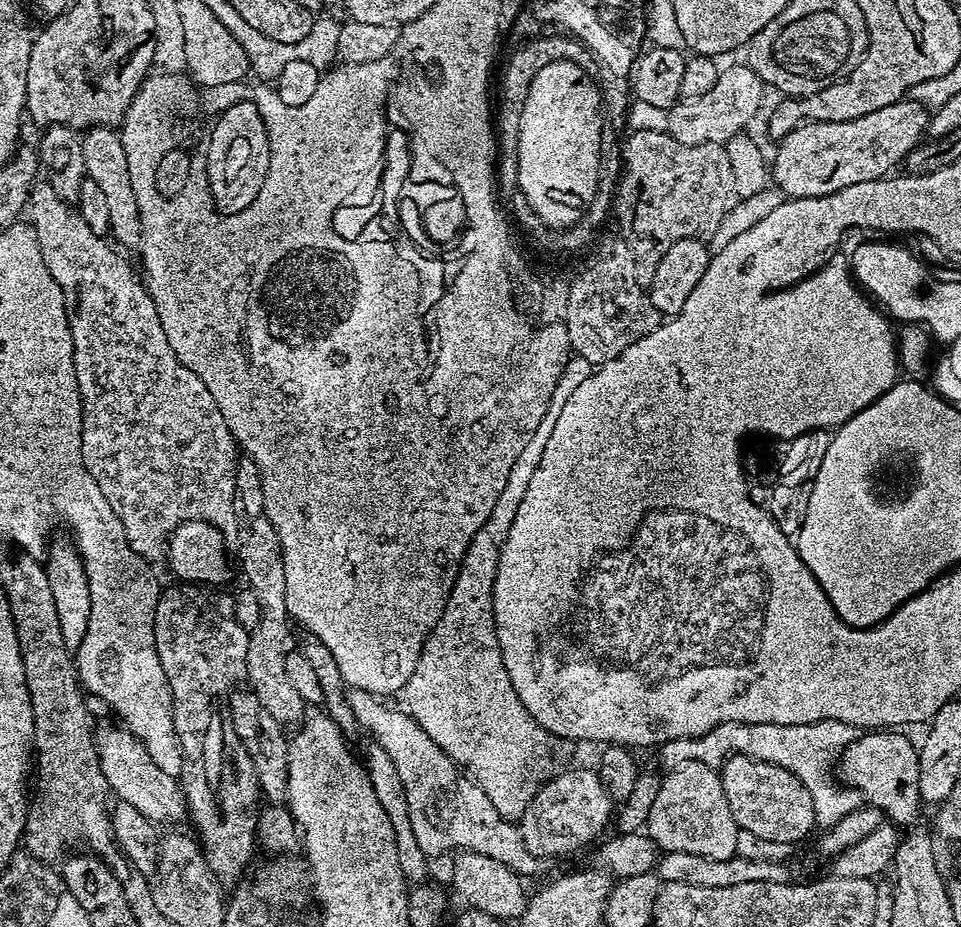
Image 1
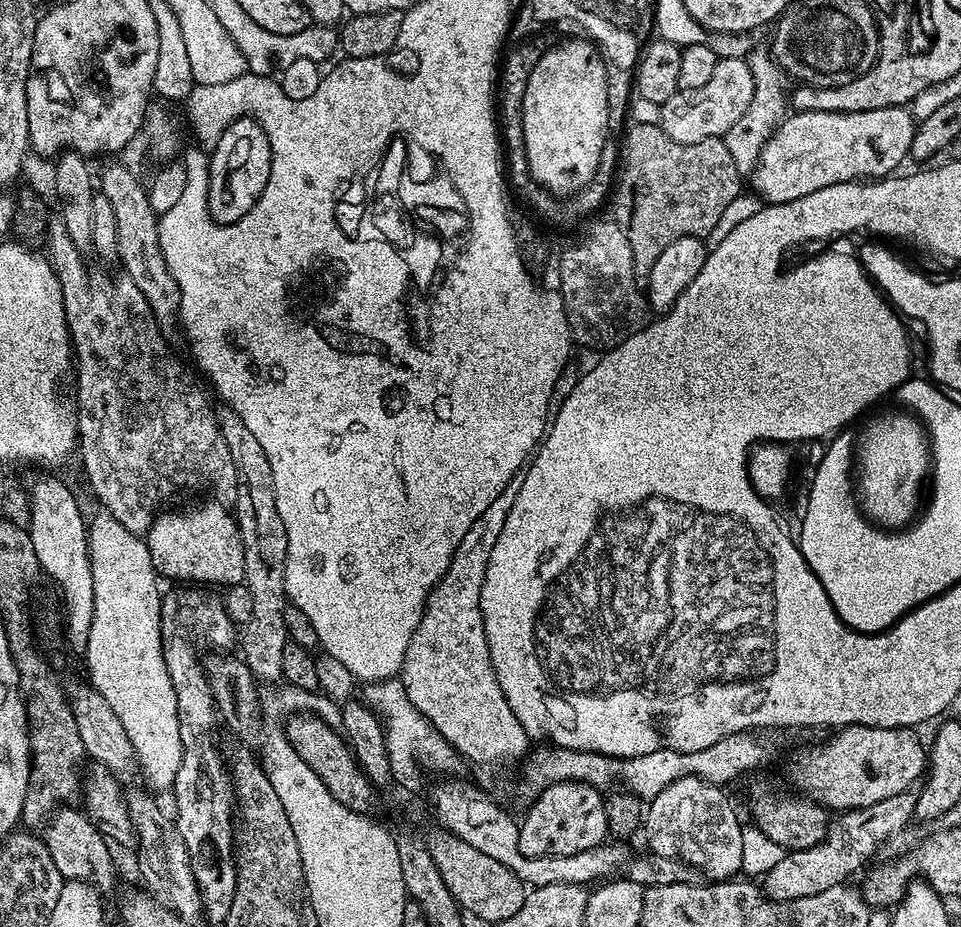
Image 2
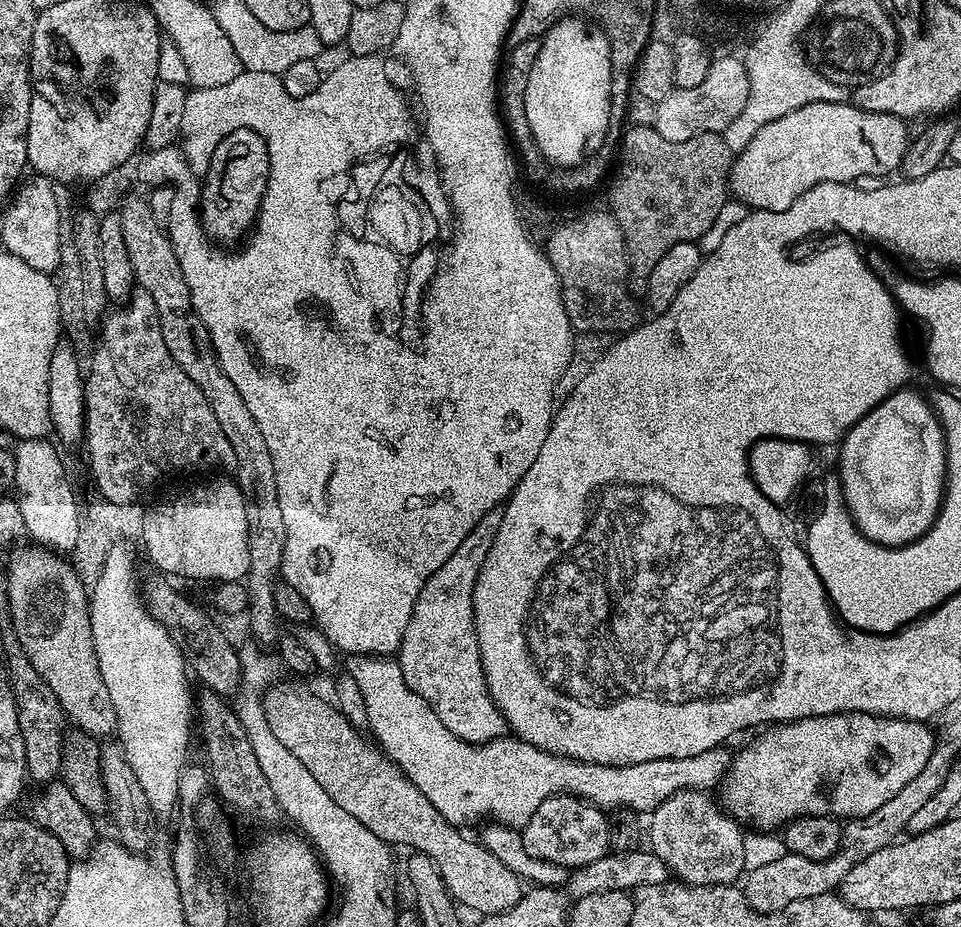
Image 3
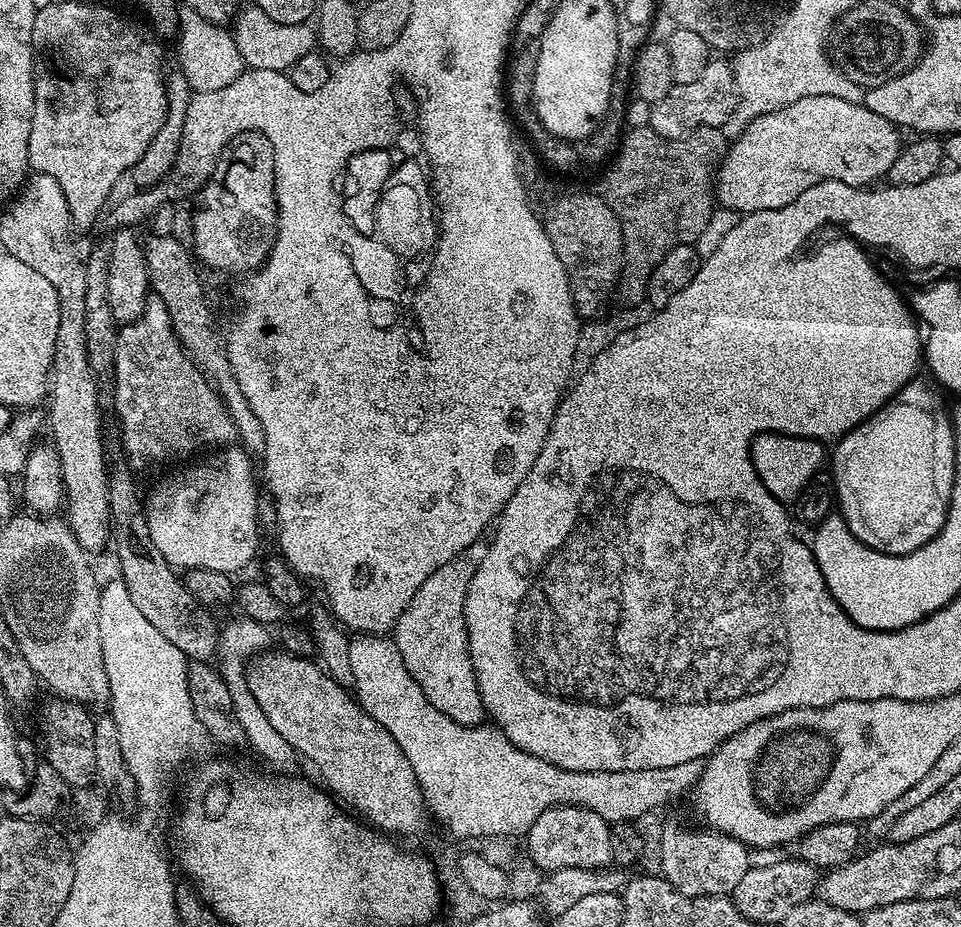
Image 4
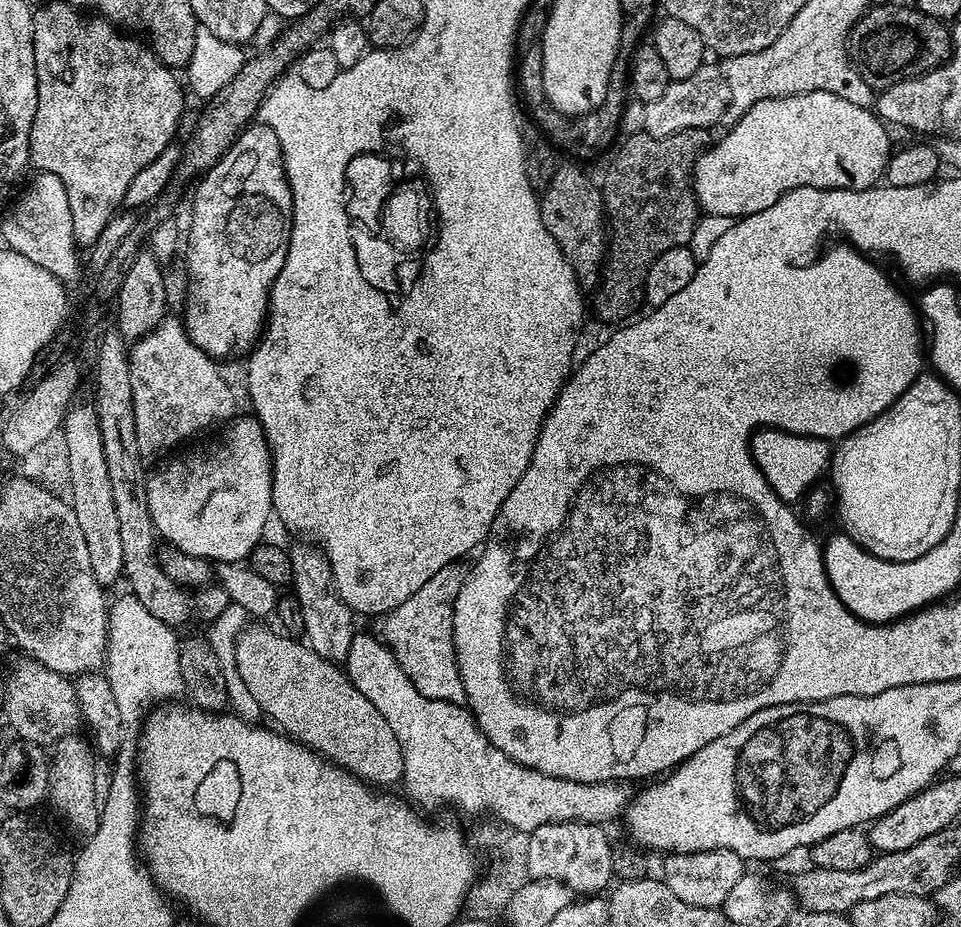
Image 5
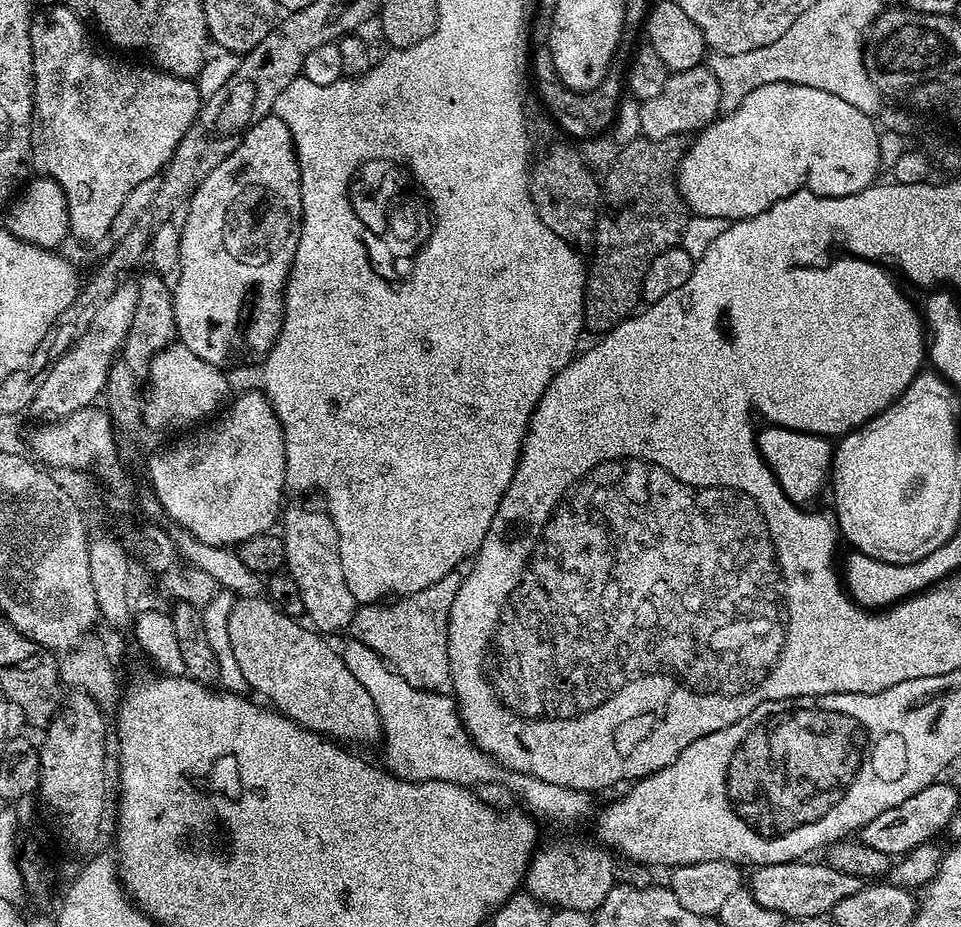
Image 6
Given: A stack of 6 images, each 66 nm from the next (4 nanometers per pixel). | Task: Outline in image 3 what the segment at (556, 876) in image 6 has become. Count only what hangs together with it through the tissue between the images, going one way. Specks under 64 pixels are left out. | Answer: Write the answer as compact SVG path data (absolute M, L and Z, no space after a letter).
M551 796L534 810L534 818L526 822L520 832L522 846L534 858L558 862L569 870L581 868L598 858L609 855L608 818L605 809L596 808L588 800L577 796Z

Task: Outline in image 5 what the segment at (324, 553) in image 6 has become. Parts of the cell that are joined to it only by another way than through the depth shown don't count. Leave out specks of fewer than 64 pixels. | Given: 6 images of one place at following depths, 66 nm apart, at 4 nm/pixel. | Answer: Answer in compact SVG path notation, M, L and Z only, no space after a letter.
M300 542L295 549L291 549L292 557L292 582L291 587L294 589L294 594L298 598L298 602L302 606L302 622L304 623L303 639L306 641L309 648L322 658L331 660L332 663L343 665L350 654L350 644L354 641L358 633L358 627L352 619L354 613L351 608L346 606L346 602L336 593L336 583L332 581L332 567L328 564L328 559L324 556L323 551L319 547L313 546L308 542Z

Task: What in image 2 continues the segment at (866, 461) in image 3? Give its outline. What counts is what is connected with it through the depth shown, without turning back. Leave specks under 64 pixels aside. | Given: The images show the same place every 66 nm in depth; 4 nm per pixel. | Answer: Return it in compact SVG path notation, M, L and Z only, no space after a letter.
M901 413L876 419L859 437L854 453L859 505L870 522L887 530L902 529L915 519L920 488L931 469L931 451L922 423L911 413Z

